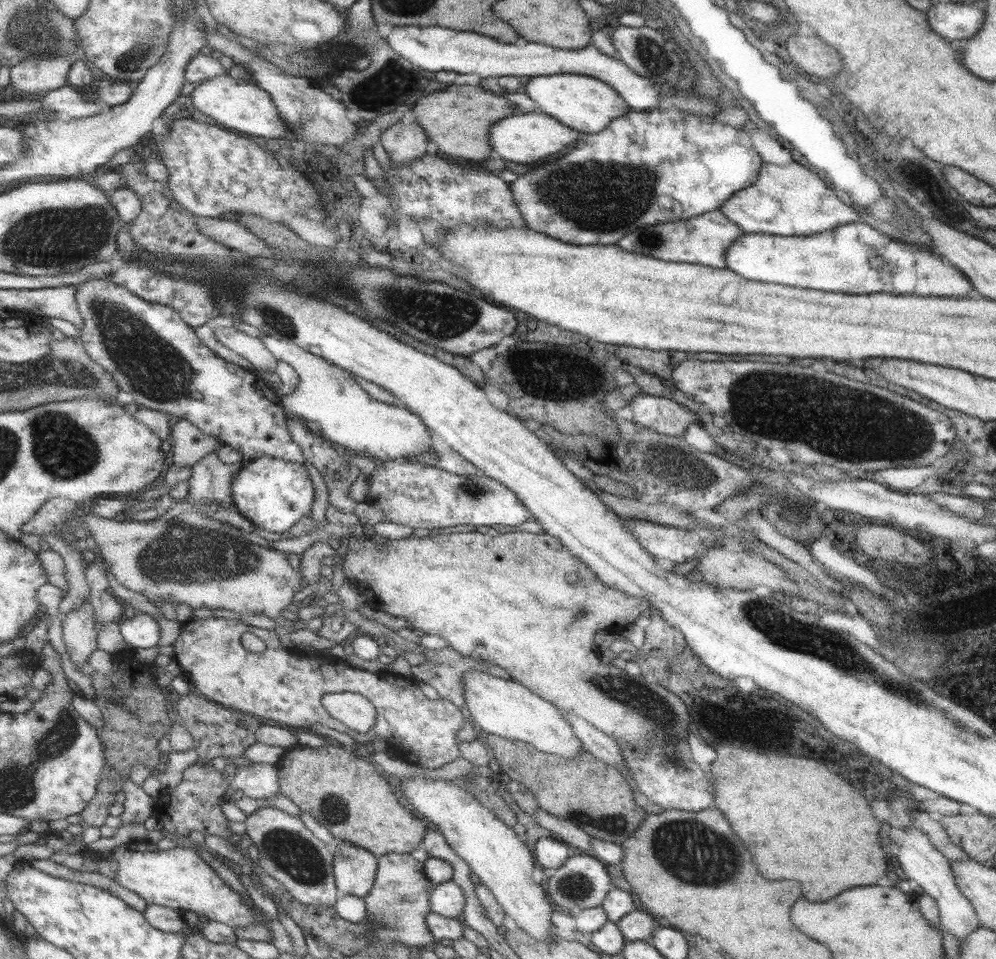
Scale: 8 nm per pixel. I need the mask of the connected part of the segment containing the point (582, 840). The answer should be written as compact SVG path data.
M542 806L537 808L534 816L538 818L541 826L550 830L552 834L556 834L554 836L556 839L579 847L579 850L583 851L584 854L592 852L592 848L590 848L592 836L588 836L588 833L584 832L578 823L570 822L564 817L552 814Z

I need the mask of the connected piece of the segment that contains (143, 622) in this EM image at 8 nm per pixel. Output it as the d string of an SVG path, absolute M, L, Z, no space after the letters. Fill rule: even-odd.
M137 613L134 618L124 618L121 627L132 649L154 648L161 644L162 623L150 614Z

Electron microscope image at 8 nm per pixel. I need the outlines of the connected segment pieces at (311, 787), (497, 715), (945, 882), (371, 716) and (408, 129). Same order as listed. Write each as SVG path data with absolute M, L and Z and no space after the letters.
M328 740L321 748L308 748L301 744L290 748L280 762L280 767L282 792L299 804L306 814L312 813L322 824L326 824L333 835L343 841L370 849L379 857L391 852L413 853L423 846L430 829L426 825L429 822L414 816L400 804L392 784L382 776L385 773L372 758L356 756L340 744Z
M468 671L463 676L467 712L473 721L489 734L507 739L526 741L547 754L577 759L584 750L580 736L561 708L528 685L508 680L484 671Z
M908 826L903 830L903 835L894 840L892 848L896 853L896 860L899 866L908 876L908 880L914 885L917 892L926 892L934 898L939 908L939 917L941 919L941 928L952 933L960 942L966 940L973 930L979 926L979 919L972 903L958 890L955 878L952 876L951 862L942 854L920 829L914 826Z
M355 692L323 695L326 708L354 730L367 733L378 724L378 707L370 698Z
M402 122L383 134L382 143L392 162L408 164L428 154L430 136L420 124L406 126Z

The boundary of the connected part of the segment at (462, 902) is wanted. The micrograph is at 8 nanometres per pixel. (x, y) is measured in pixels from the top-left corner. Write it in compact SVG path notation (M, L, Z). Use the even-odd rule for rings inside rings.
M451 880L438 885L432 895L433 909L448 918L463 919L468 897L463 885Z

